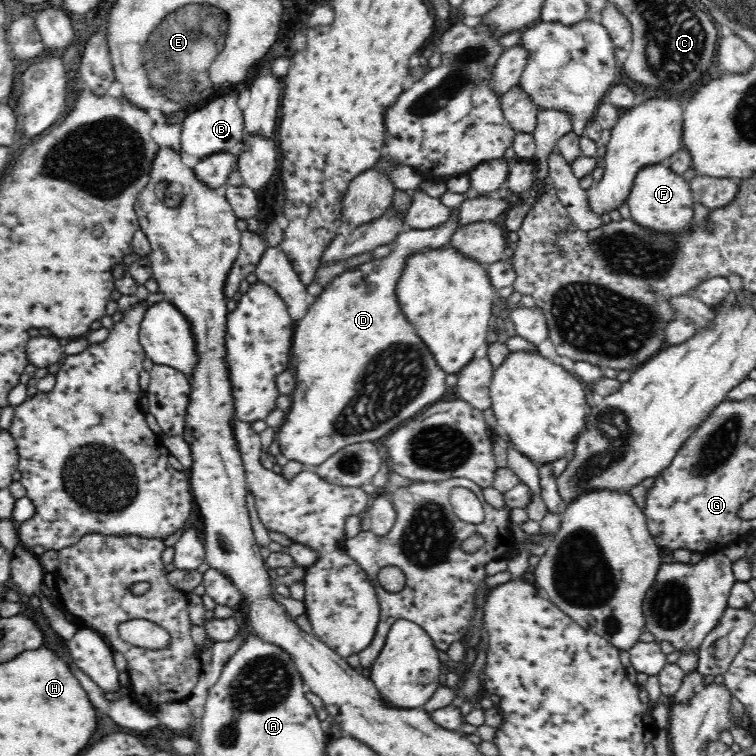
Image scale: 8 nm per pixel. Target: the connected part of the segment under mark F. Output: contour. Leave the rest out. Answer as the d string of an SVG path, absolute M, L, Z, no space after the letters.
M662 162L644 166L635 176L635 182L626 198L632 220L648 229L666 233L683 231L694 222L695 200L689 181L682 175L673 172L669 165Z

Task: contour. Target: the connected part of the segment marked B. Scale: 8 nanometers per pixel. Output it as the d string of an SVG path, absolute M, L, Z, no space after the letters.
M234 88L219 91L218 98L210 100L203 108L192 112L183 120L180 150L194 156L205 157L220 151L236 150L244 132L244 112L238 106L239 92Z

